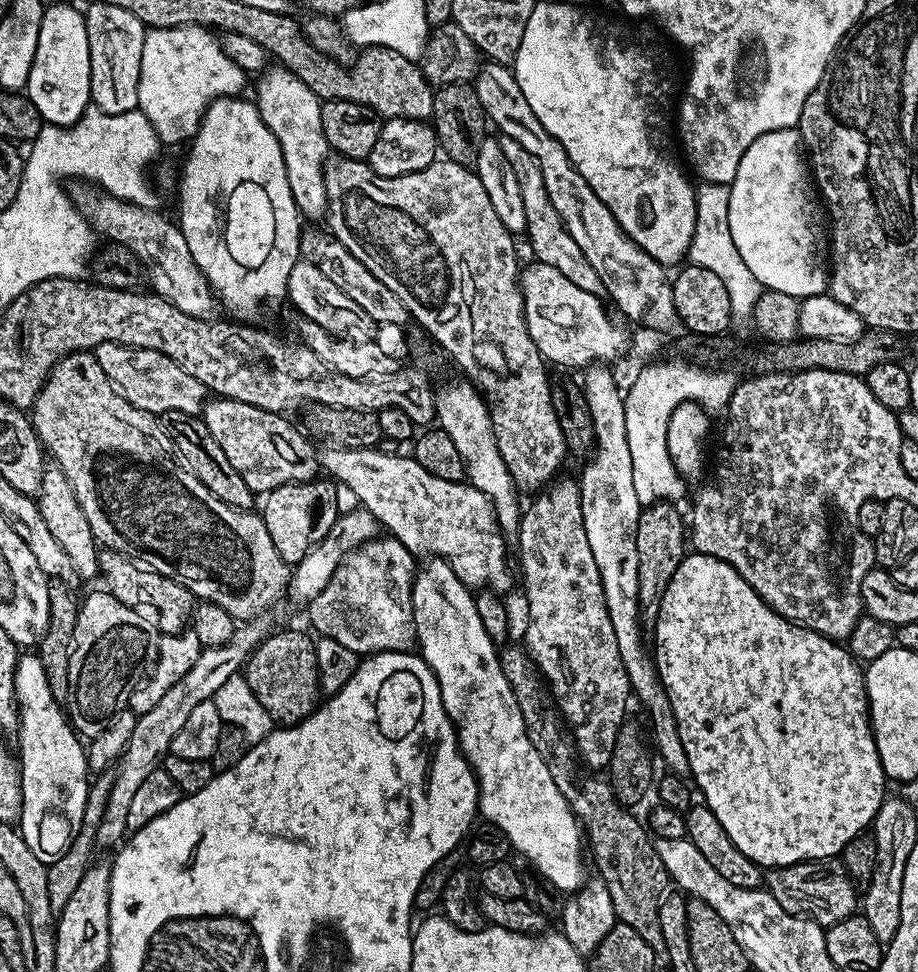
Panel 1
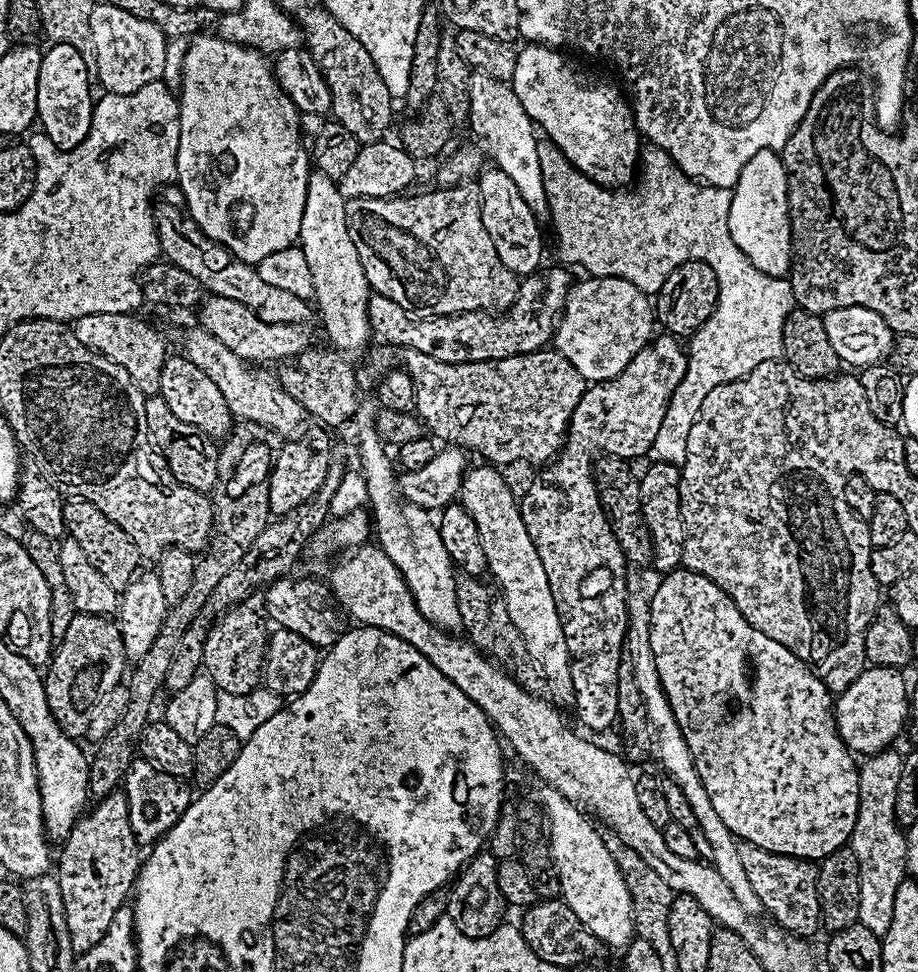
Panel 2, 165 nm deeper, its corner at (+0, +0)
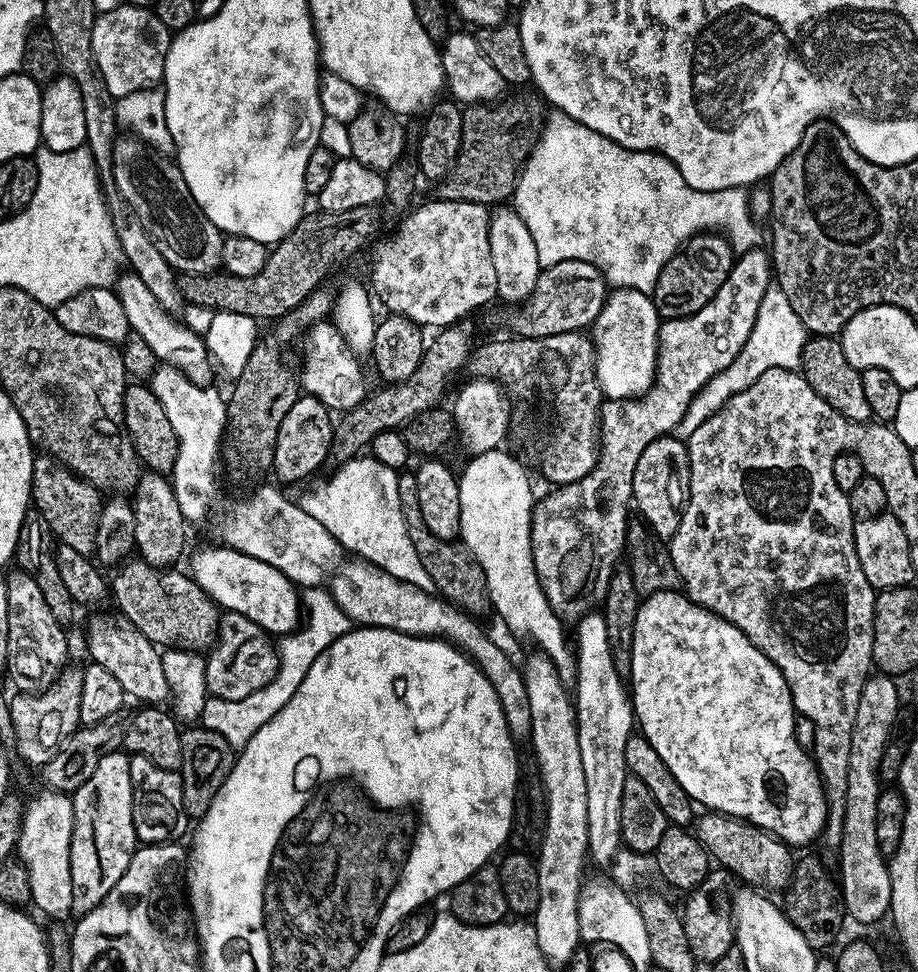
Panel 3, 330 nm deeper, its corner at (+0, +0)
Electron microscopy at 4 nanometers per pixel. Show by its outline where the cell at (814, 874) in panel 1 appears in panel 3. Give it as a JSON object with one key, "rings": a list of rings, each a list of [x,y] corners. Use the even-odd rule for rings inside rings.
{"rings":[[[709,811],[695,825],[694,832],[709,857],[716,860],[721,869],[741,876],[745,885],[757,890],[767,890],[769,893],[780,892],[793,882],[797,861],[792,860],[793,849],[784,841],[769,836],[762,829],[754,827],[747,820],[738,820],[734,816],[726,816],[718,812]]]}

